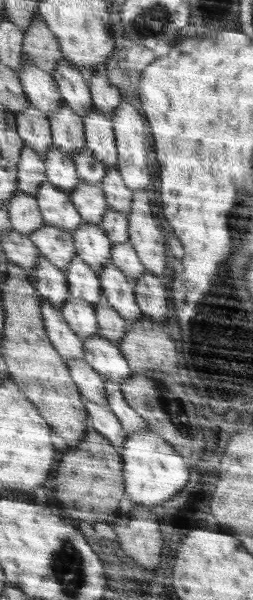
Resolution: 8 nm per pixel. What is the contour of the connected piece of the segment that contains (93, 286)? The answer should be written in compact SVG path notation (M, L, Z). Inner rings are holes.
M79 254L66 271L69 278L71 295L86 299L95 307L104 295L102 279Z

